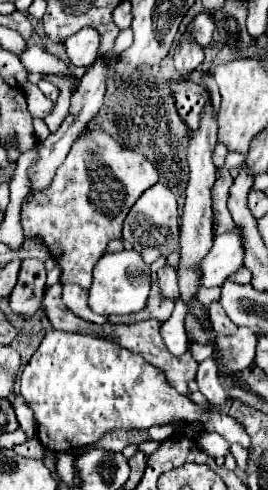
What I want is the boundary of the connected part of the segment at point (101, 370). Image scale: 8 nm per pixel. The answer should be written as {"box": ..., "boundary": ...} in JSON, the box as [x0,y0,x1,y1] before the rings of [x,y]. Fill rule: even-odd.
{"box":[20,330,250,452],"boundary":[[[48,330],[22,372],[20,394],[34,410],[38,440],[52,452],[72,452],[74,448],[90,446],[110,430],[148,430],[172,422],[198,424],[202,432],[216,432],[226,442],[238,442],[250,450],[250,436],[236,418],[182,396],[164,378],[162,370],[100,336]]]}

